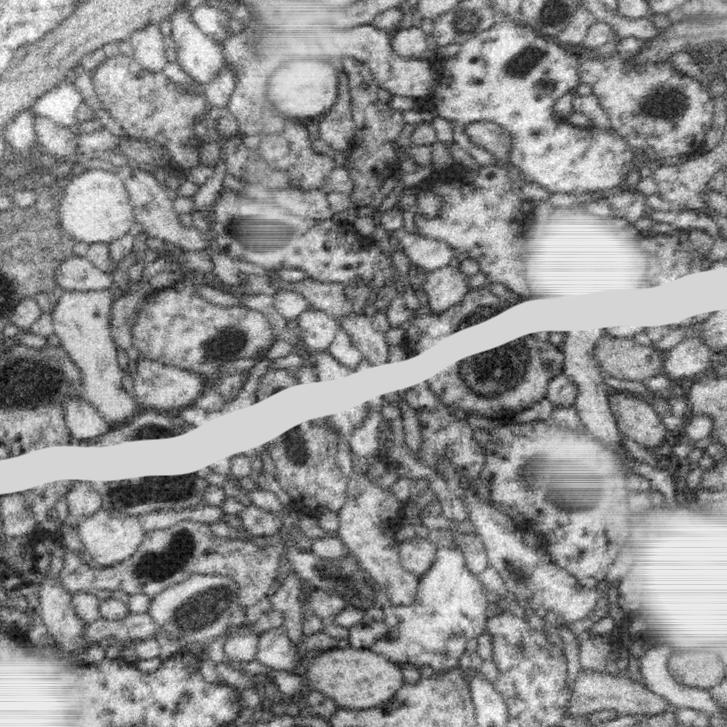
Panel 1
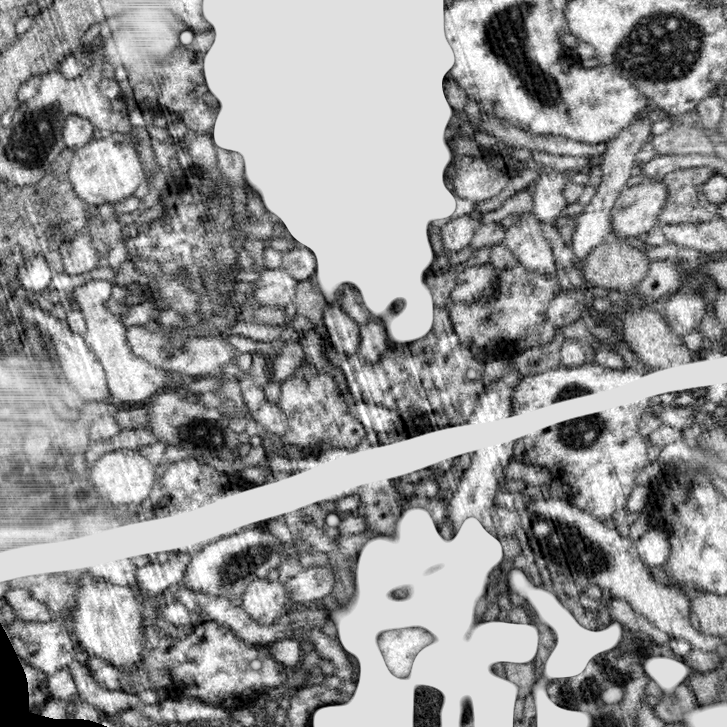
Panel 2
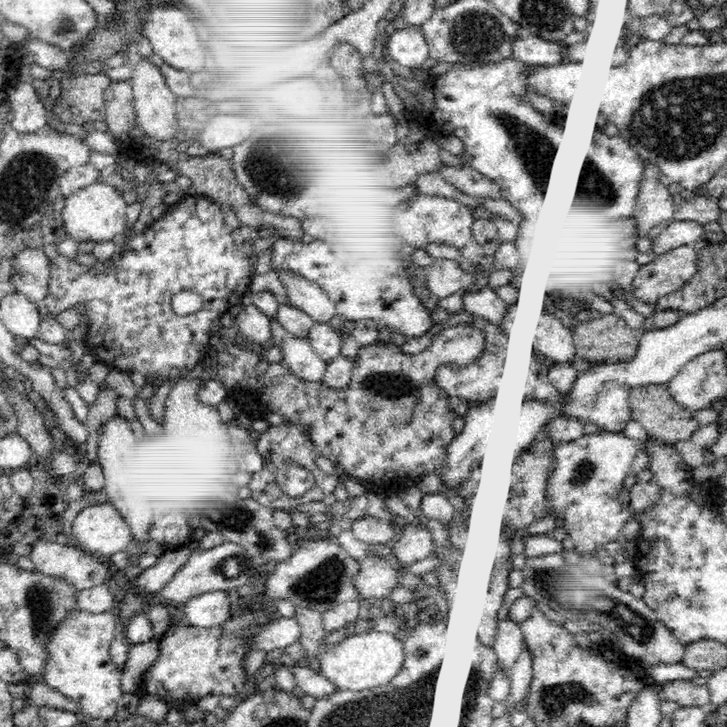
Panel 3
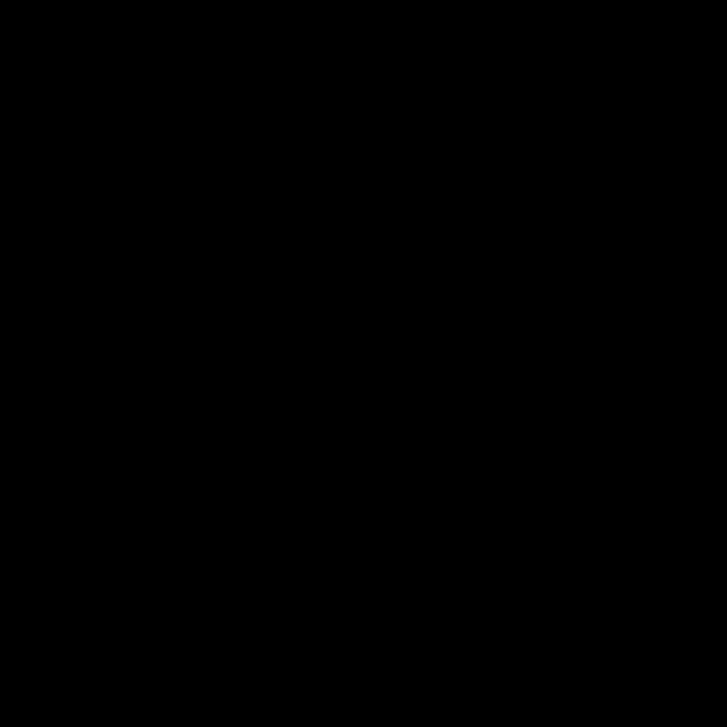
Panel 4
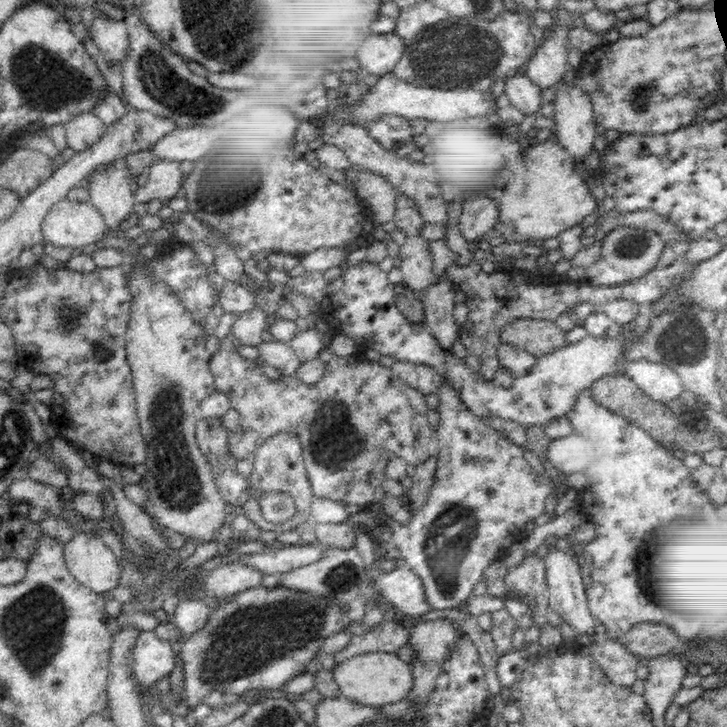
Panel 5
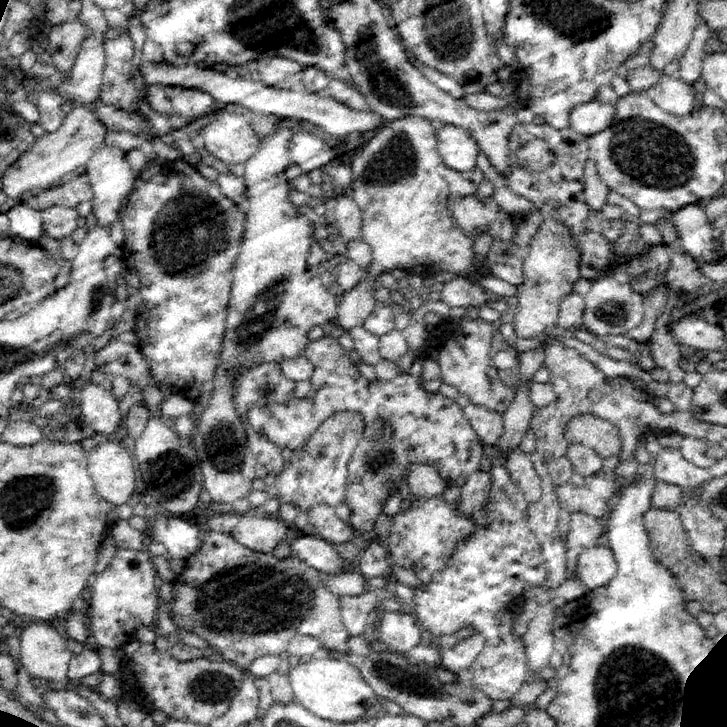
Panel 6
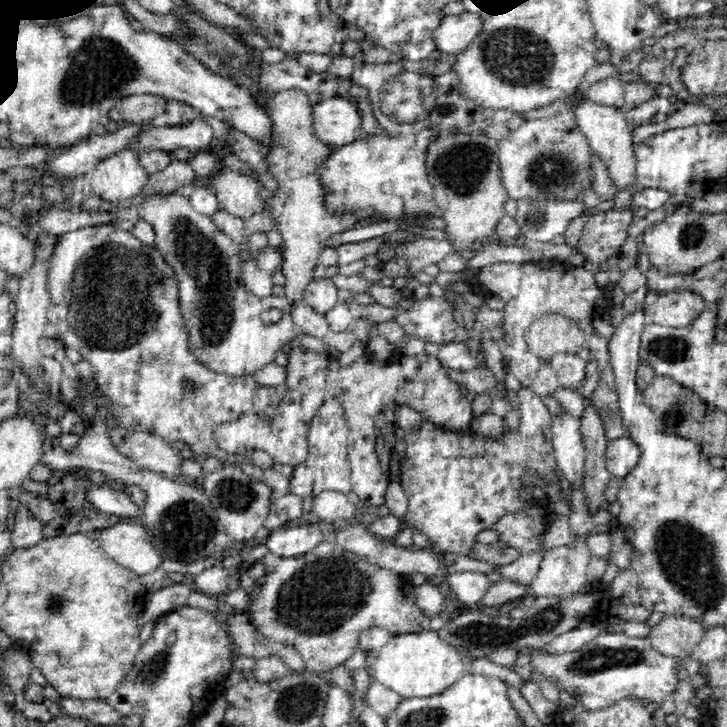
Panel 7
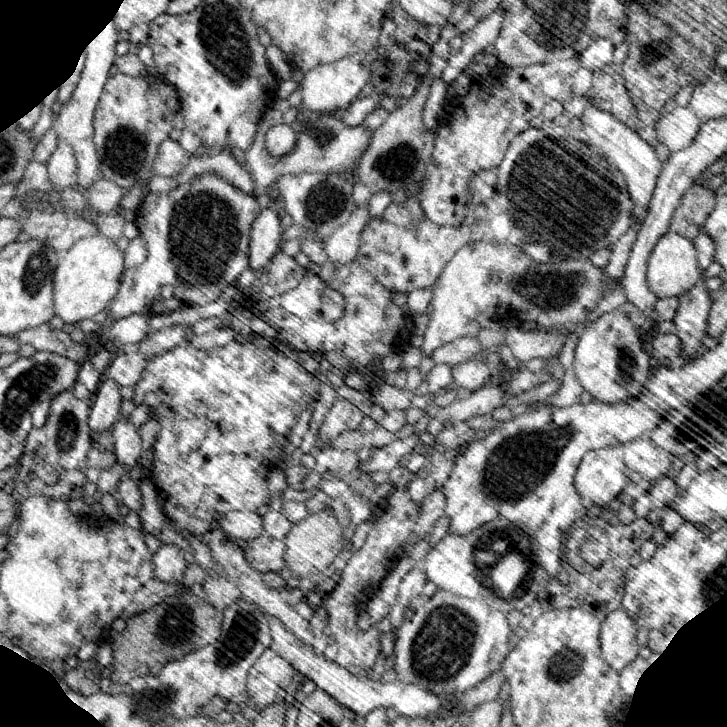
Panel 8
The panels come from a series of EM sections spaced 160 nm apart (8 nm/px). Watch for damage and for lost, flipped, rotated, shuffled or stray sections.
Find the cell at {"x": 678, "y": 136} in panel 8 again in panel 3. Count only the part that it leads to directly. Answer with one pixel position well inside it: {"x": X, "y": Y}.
{"x": 22, "y": 318}

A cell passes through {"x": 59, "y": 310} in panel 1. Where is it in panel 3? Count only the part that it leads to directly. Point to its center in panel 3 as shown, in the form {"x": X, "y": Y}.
{"x": 117, "y": 447}

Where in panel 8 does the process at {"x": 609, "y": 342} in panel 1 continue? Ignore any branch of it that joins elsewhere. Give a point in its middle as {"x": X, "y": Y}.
{"x": 312, "y": 544}

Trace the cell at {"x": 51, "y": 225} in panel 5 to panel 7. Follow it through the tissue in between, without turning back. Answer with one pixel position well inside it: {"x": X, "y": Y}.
{"x": 116, "y": 179}

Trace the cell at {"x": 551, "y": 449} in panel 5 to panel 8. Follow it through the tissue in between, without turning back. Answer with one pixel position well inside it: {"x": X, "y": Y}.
{"x": 169, "y": 565}

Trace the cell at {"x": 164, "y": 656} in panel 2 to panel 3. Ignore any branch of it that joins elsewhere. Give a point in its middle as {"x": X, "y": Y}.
{"x": 194, "y": 662}

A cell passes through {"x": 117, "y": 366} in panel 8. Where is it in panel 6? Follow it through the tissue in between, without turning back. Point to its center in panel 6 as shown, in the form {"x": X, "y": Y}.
{"x": 400, "y": 632}

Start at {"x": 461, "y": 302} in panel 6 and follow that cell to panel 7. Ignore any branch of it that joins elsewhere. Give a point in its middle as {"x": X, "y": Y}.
{"x": 426, "y": 252}

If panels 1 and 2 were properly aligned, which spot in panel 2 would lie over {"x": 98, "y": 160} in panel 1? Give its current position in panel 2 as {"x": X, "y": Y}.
{"x": 104, "y": 130}

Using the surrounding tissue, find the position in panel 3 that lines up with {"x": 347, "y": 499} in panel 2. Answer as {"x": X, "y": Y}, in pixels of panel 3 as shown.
{"x": 308, "y": 519}

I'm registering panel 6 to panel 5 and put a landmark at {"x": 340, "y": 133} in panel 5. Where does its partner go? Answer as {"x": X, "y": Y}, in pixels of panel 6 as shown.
{"x": 510, "y": 174}

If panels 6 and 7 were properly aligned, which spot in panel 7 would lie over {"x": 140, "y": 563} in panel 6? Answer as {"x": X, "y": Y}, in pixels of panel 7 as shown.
{"x": 186, "y": 617}

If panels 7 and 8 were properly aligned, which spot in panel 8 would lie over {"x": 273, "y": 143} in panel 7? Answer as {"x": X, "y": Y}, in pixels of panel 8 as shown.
{"x": 617, "y": 410}

